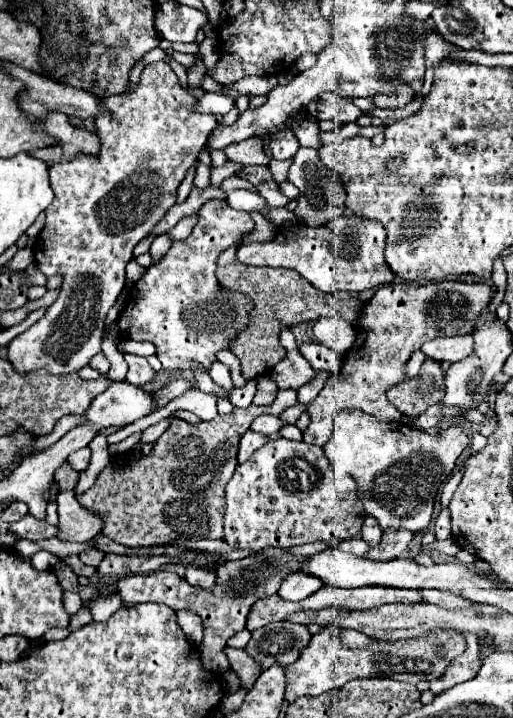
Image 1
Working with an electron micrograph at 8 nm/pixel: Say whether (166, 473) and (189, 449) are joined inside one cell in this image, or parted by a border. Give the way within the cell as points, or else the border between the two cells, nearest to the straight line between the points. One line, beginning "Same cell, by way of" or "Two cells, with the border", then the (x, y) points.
Same cell, by way of (177, 462)

